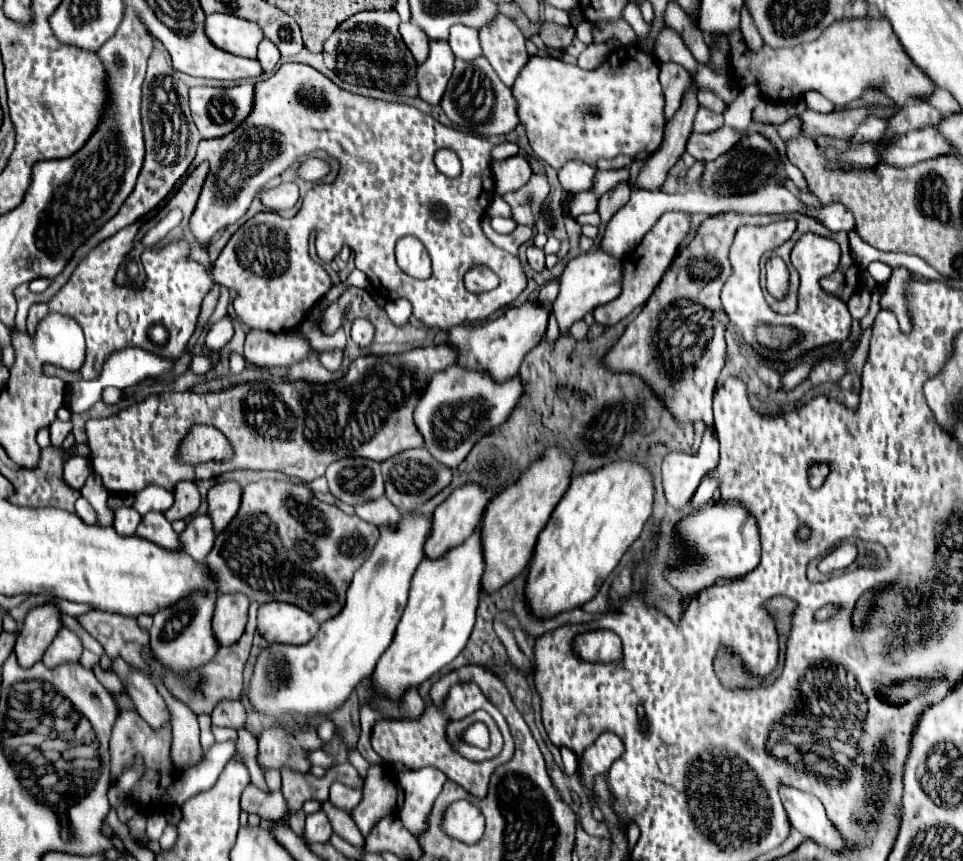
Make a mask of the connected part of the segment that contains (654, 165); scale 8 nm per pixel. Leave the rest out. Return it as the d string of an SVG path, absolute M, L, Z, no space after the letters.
M691 75L691 85L683 93L683 101L681 101L679 111L665 125L665 137L663 137L663 143L661 143L659 151L653 153L645 161L637 179L629 181L635 189L645 189L645 191L661 189L663 181L667 179L669 169L685 153L687 139L693 133L693 119L695 119L697 109L699 109L697 85L695 85L693 75Z

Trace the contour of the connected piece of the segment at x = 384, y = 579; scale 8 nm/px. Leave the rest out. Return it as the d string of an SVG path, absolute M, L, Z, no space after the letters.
M403 513L403 517L395 525L379 525L379 543L373 553L365 561L363 567L355 571L355 577L347 589L347 603L339 617L323 623L317 637L305 645L269 645L257 659L255 673L251 679L251 687L247 689L247 699L259 711L269 713L295 713L305 719L315 715L329 715L333 709L341 707L357 683L371 675L379 657L385 653L399 617L403 615L409 583L417 569L417 565L425 557L425 541L431 535L431 517L423 517L423 513Z

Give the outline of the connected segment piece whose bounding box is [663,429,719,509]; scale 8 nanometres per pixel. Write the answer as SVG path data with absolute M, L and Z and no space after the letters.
M713 429L705 431L703 445L695 455L669 453L663 459L663 487L668 503L681 509L693 497L699 481L717 467L719 441Z

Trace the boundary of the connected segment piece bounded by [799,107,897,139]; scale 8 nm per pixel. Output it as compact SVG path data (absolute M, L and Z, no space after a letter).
M871 107L871 109L837 109L829 115L821 115L815 111L805 111L801 119L801 135L817 139L817 137L831 137L831 139L847 139L853 135L855 127L863 121L867 115L877 115L877 117L891 117L897 111L897 107L891 109L881 109L881 107Z

